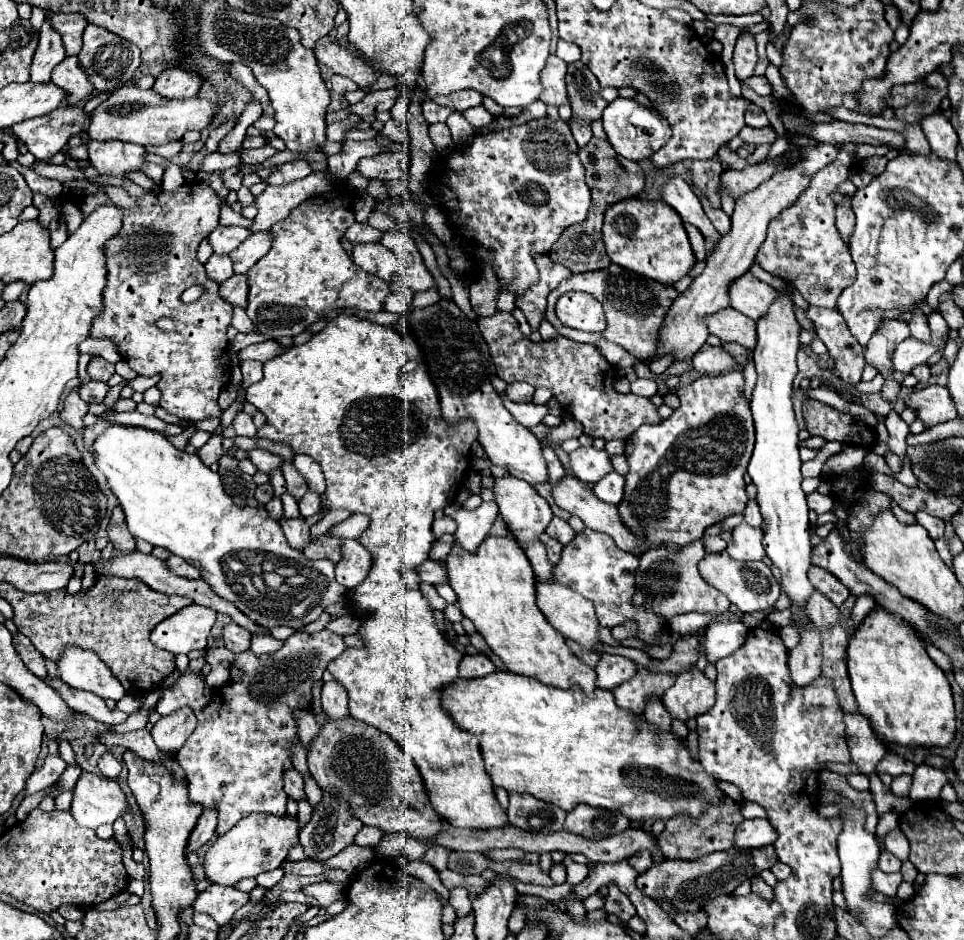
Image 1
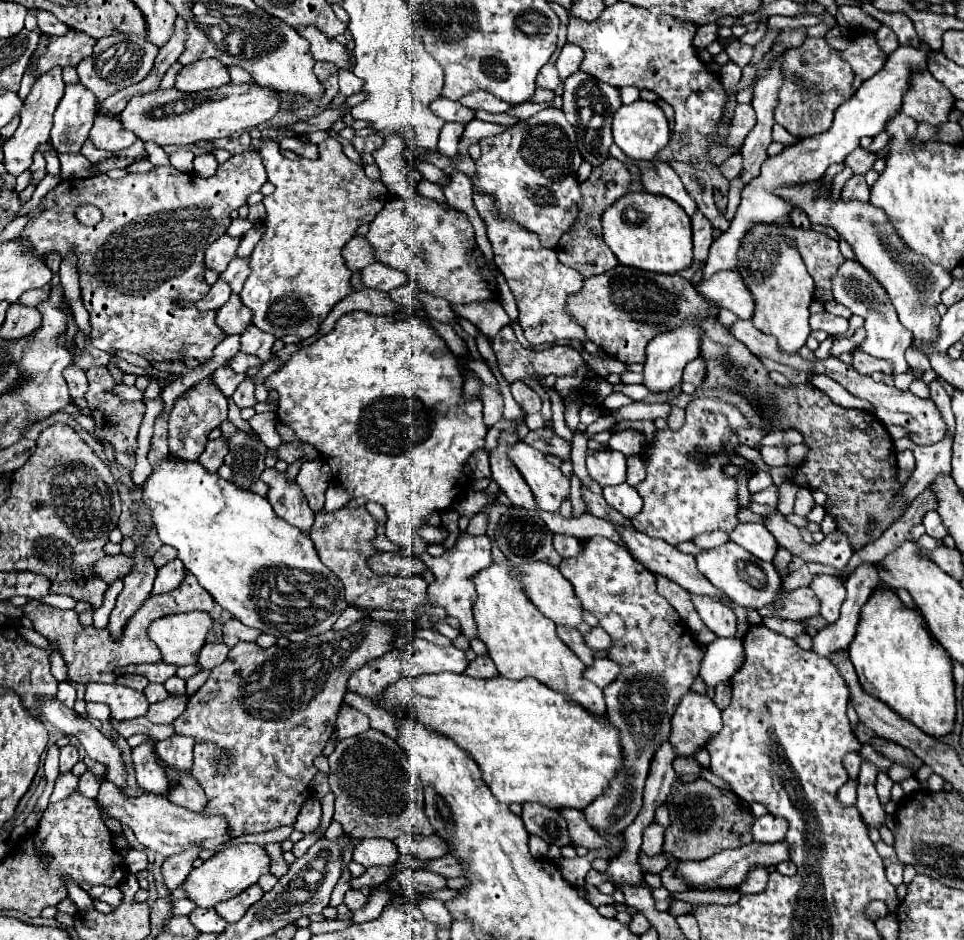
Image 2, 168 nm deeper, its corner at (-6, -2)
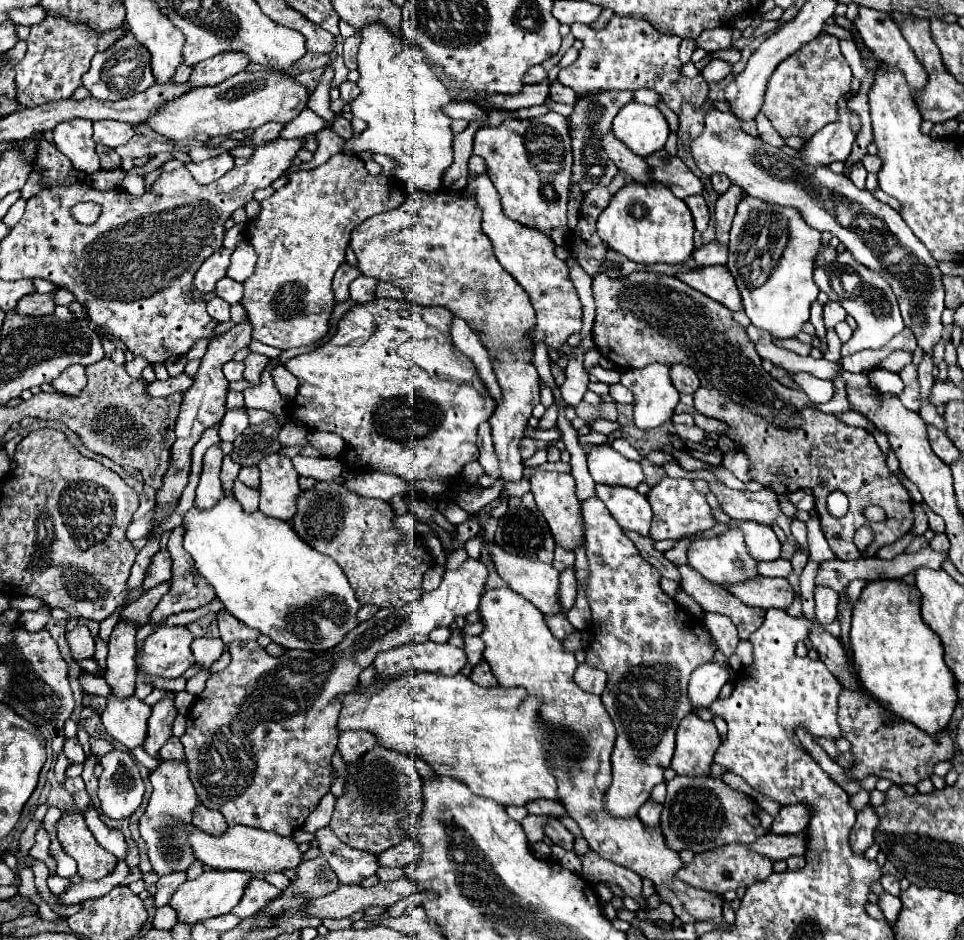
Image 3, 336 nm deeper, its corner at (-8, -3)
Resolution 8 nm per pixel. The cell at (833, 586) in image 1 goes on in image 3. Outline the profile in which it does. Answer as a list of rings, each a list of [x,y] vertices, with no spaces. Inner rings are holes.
[[[815,587],[815,617],[819,623],[829,625],[837,619],[839,593],[827,587]]]

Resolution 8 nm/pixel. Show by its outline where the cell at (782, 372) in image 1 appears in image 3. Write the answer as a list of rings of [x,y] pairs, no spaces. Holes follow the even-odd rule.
[[[743,195],[733,219],[729,259],[725,267],[733,275],[743,299],[743,309],[755,327],[769,331],[773,337],[791,339],[795,337],[795,333],[801,331],[801,325],[809,321],[809,307],[819,293],[819,287],[813,281],[813,269],[821,243],[821,231],[809,227],[797,209],[773,205],[751,195]]]

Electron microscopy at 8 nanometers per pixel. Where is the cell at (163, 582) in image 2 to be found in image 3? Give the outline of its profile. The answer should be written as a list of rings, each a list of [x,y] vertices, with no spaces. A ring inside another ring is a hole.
[[[169,581],[163,583],[163,585],[157,585],[153,589],[149,589],[139,601],[127,605],[127,609],[121,611],[119,615],[119,621],[129,621],[129,623],[135,623],[135,627],[143,627],[149,623],[149,617],[151,617],[151,611],[157,607],[157,603],[161,601],[161,597],[169,591]]]

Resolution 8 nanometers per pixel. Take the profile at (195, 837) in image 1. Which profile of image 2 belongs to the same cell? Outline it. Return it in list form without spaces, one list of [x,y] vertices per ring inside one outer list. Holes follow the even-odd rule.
[[[193,846],[193,848],[187,848],[185,852],[169,856],[165,860],[165,864],[163,864],[163,878],[165,878],[165,884],[167,884],[167,888],[171,892],[187,878],[187,874],[193,868],[193,860],[199,856],[199,852],[201,852],[201,846]]]

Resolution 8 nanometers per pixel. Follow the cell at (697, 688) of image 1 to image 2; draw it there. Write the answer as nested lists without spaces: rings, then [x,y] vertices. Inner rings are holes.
[[[699,692],[683,694],[671,718],[669,740],[677,756],[691,756],[699,746],[705,746],[709,736],[721,730],[721,710],[717,704]]]

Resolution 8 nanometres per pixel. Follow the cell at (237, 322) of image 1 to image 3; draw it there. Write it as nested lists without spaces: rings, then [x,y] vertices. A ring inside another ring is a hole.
[[[249,353],[249,357],[245,359],[243,379],[247,379],[251,385],[259,385],[261,383],[261,373],[267,367],[267,363],[269,363],[269,357],[257,355],[257,353]]]

